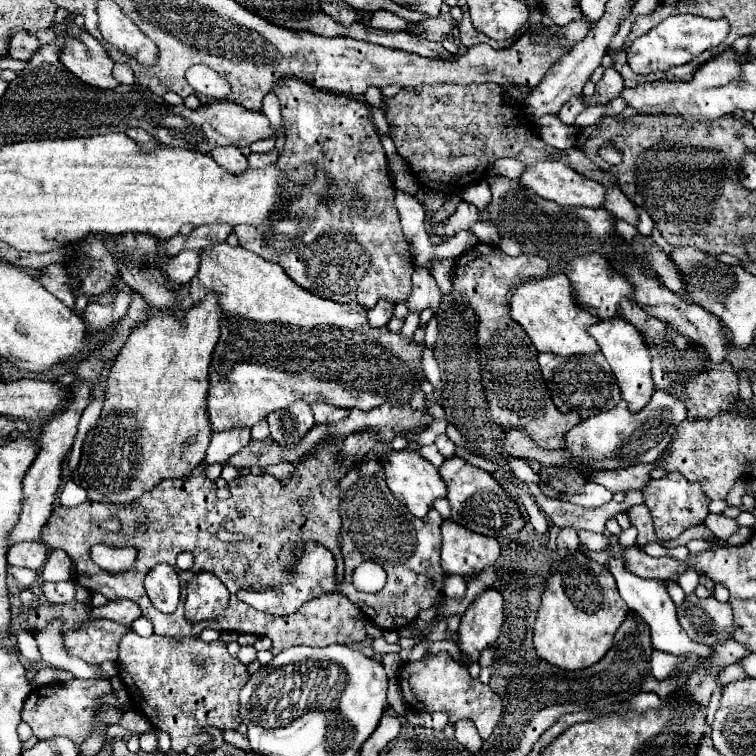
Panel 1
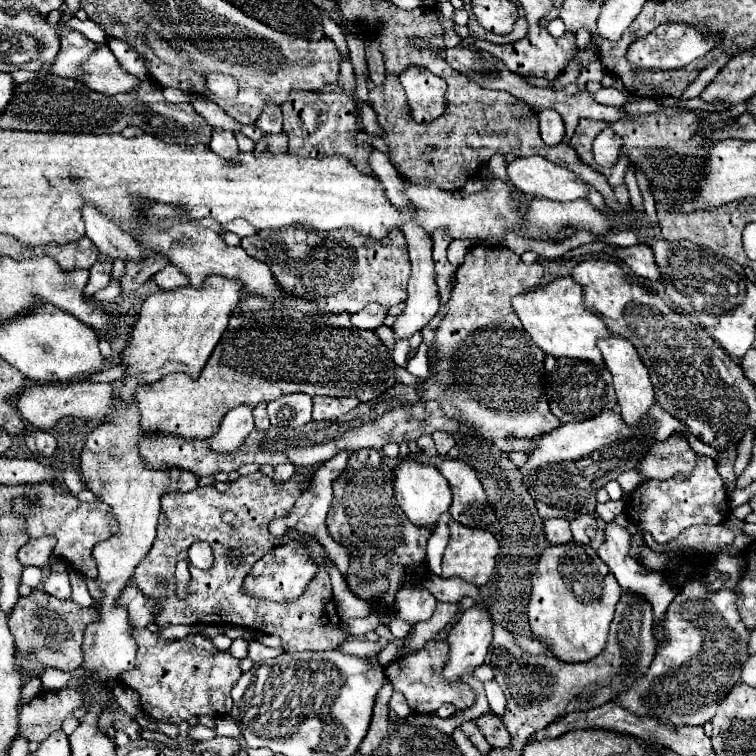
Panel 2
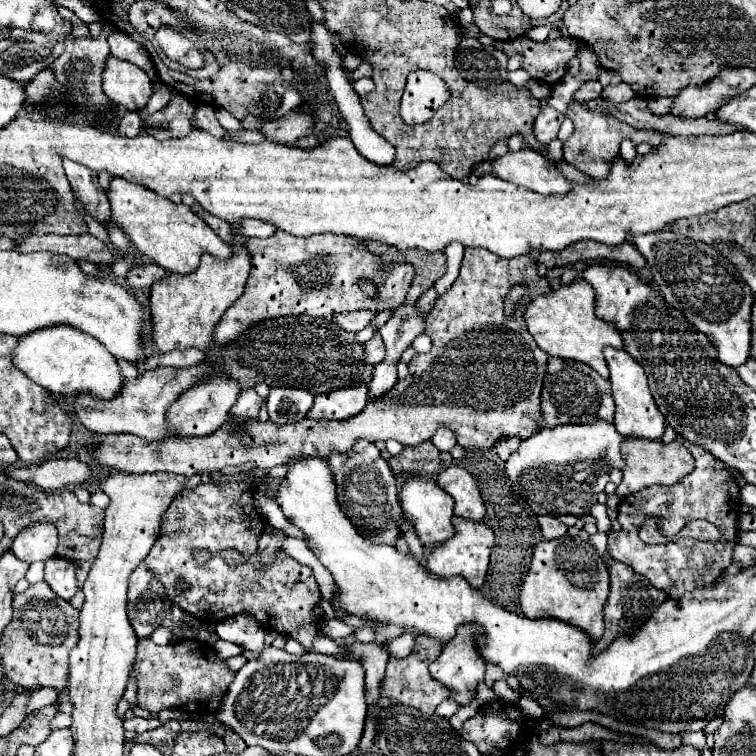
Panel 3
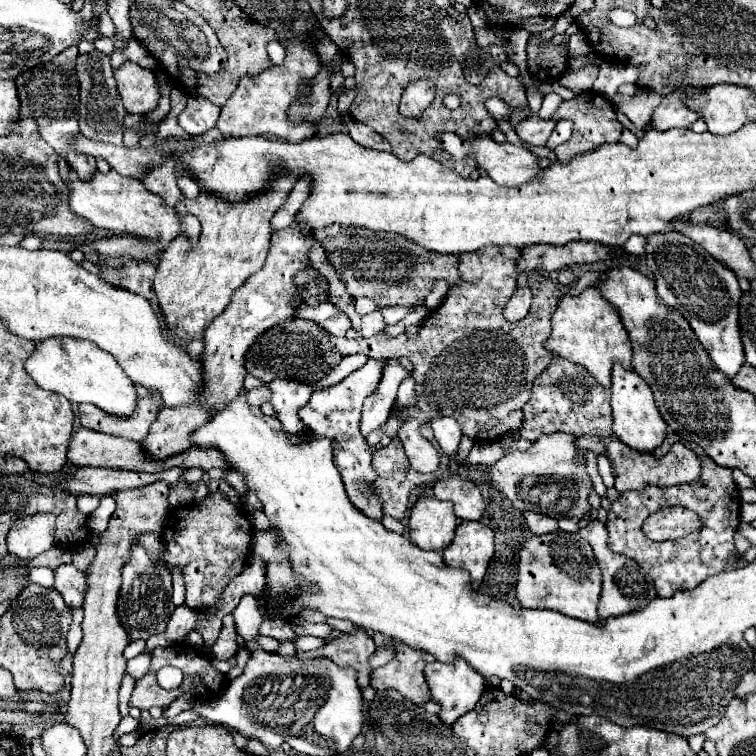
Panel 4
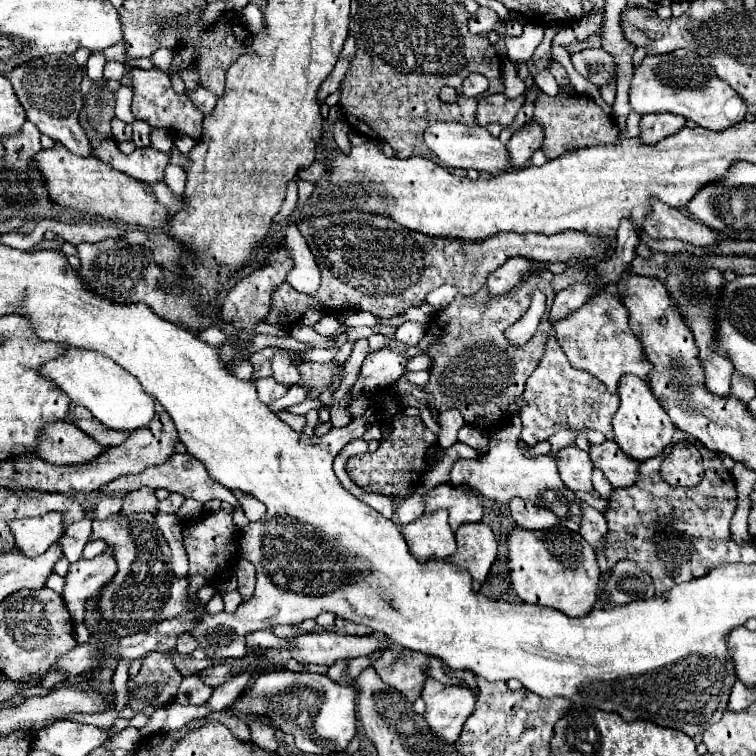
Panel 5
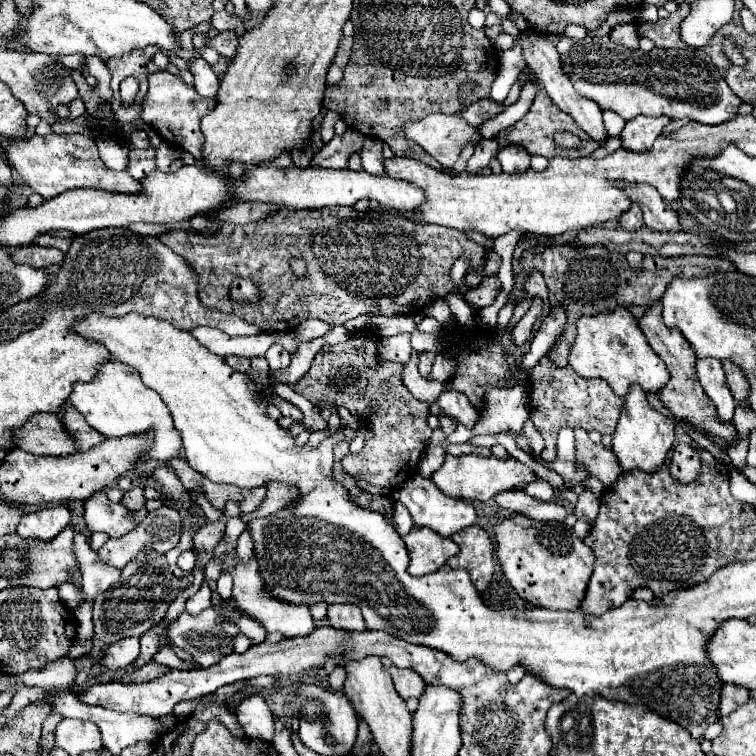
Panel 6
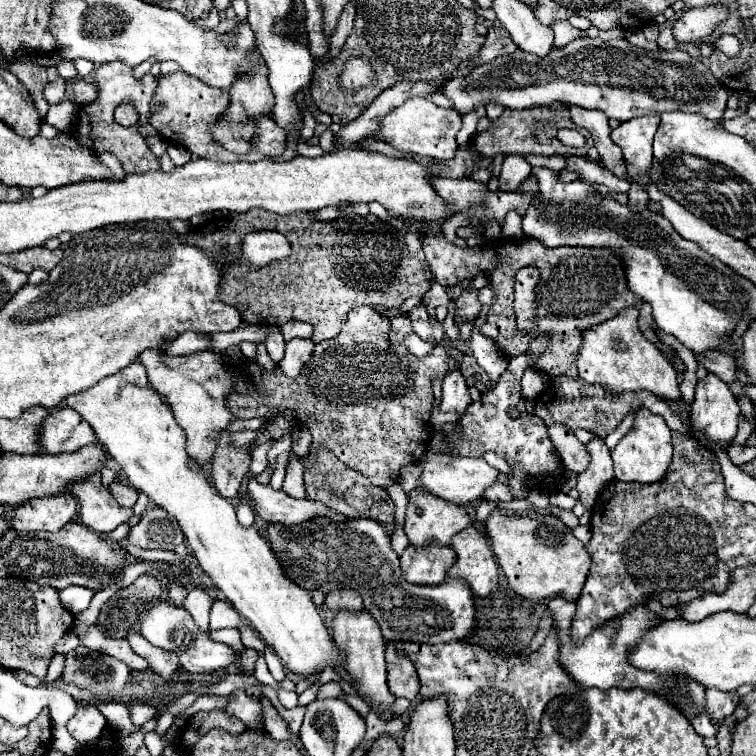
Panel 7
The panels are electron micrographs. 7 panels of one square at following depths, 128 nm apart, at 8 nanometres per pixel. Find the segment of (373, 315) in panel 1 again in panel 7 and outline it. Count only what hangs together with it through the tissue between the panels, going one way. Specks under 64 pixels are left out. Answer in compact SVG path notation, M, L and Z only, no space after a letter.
M290 320L282 326L282 334L284 340L292 340L292 338L310 338L312 336L312 326L308 322L300 322L300 320Z

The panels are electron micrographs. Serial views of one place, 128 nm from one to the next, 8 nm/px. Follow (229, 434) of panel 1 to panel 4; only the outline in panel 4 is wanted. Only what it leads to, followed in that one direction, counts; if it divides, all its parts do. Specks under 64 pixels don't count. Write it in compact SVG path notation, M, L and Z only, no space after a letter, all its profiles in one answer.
M262 386L262 388L256 388L256 390L248 392L248 404L254 404L254 406L262 406L270 398L272 398L272 392L270 392L268 386Z

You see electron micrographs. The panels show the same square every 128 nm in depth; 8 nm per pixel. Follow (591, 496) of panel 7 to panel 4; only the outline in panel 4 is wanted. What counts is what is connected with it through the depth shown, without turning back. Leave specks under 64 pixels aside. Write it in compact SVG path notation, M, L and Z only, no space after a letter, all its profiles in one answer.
M592 520L588 526L584 526L580 530L580 536L592 546L598 566L602 568L604 584L602 584L602 596L600 596L600 606L598 606L598 614L600 614L602 622L606 622L606 618L612 618L612 616L624 616L628 612L646 608L648 602L652 598L656 598L656 588L652 584L652 578L634 560L620 556L620 554L612 554L612 550L606 544L608 532L606 532L604 524L600 524L598 520Z

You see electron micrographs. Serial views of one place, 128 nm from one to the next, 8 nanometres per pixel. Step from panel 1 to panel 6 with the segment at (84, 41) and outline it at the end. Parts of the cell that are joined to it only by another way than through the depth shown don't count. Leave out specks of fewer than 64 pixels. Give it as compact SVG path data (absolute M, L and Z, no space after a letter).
M158 70L154 74L148 74L148 94L142 100L142 112L140 118L148 122L164 142L170 142L174 146L180 146L182 150L190 152L196 160L202 160L202 132L200 132L200 120L216 106L216 100L206 100L198 96L198 92L184 84L184 80L176 74Z

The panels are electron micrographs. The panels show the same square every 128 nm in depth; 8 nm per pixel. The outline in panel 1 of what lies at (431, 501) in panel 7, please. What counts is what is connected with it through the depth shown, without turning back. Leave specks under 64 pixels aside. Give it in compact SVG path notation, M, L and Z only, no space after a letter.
M452 456L444 460L440 466L440 476L448 486L448 500L452 504L452 520L470 528L472 532L494 536L496 540L506 540L520 532L526 526L526 518L520 512L518 504L514 502L512 496L504 492L500 482L488 474L486 470L472 466L460 456Z

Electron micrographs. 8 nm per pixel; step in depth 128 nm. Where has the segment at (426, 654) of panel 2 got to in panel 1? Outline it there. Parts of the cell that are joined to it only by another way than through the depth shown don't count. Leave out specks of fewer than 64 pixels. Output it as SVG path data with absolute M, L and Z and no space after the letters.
M440 652L436 656L424 656L422 660L404 664L402 676L404 676L402 680L406 680L410 686L410 688L402 688L404 700L414 710L446 712L450 724L456 724L458 720L472 720L482 740L486 740L492 734L494 726L500 720L500 712L502 712L500 696L490 686L472 678L466 666L452 660L448 652Z

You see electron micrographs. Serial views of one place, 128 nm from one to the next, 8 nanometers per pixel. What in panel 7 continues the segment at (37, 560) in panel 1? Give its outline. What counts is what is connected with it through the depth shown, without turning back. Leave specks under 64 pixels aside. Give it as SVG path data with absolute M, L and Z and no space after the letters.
M60 494L52 498L30 500L16 508L12 528L18 532L58 532L76 514L76 498Z

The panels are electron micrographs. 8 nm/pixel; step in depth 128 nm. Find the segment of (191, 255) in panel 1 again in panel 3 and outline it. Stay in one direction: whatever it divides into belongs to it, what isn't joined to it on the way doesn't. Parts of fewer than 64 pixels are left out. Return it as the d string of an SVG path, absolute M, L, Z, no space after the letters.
M144 264L142 268L134 268L128 272L128 284L132 288L150 288L156 280L166 278L168 270L156 266L156 264Z

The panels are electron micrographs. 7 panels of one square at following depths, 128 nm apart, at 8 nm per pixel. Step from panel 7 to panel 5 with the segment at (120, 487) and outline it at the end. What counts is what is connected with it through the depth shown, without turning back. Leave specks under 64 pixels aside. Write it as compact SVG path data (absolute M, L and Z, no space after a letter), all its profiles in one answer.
M140 488L136 492L128 492L122 502L122 514L130 512L158 514L158 498L154 494L154 488Z

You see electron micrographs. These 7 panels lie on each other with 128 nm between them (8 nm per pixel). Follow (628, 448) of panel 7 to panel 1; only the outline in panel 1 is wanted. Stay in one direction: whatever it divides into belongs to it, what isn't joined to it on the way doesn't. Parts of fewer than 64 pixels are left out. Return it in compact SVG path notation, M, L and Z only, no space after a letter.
M620 318L600 320L588 328L588 334L598 342L604 358L608 360L608 364L620 384L622 398L628 402L628 408L632 408L632 412L642 410L648 404L650 396L654 394L654 382L650 376L650 352L648 352L644 336L640 336L640 332L636 332L636 328L632 328L632 324L628 324L626 320L620 320Z

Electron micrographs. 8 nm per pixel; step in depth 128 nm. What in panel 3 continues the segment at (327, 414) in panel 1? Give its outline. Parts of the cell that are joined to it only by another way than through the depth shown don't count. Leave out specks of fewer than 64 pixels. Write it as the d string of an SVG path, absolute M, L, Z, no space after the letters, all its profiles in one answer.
M358 384L352 388L344 388L344 390L336 390L336 392L328 392L324 396L316 396L314 398L314 406L308 412L308 418L350 418L356 416L358 412L364 410L368 402L368 388L366 384Z

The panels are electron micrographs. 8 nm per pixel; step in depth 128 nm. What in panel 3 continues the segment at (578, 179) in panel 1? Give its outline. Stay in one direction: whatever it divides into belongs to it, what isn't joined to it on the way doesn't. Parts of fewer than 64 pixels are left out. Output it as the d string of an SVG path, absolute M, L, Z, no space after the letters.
M530 148L508 152L506 156L494 160L492 168L494 176L538 194L562 196L572 192L572 182L568 182L540 152Z

